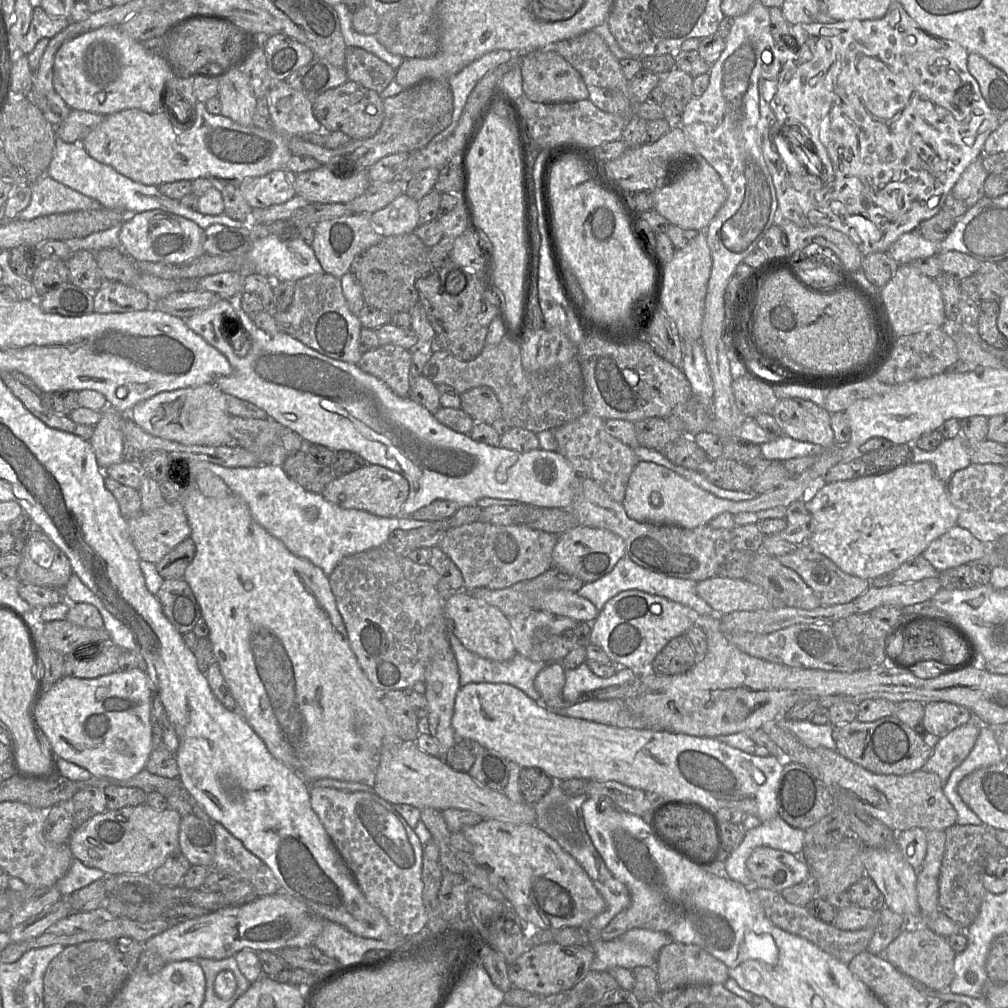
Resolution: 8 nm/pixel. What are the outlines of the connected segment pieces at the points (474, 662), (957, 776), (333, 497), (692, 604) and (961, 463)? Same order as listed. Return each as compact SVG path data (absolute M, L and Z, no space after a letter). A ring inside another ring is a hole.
M449 633L449 642L455 655L459 670L460 685L464 686L470 683L503 683L509 684L521 690L530 699L543 704L543 700L534 688L534 680L537 674L548 664L537 662L516 654L507 661L494 661L482 658L470 652L461 641L453 634Z
M981 726L973 749L968 757L956 767L944 784L944 794L958 814L960 825L982 824L981 819L964 803L958 794L958 784L974 771L1000 763L1005 753L998 744L991 727Z
M366 464L365 466L336 477L321 494L330 503L347 509L366 511L378 517L395 517L407 500L409 483L399 473L380 465Z
M625 555L616 563L611 572L594 582L584 583L577 593L591 601L599 611L602 610L608 600L618 593L626 590L640 590L649 594L663 596L671 601L688 606L697 615L713 615L715 613L713 609L697 594L696 584L697 582L694 580L675 578L648 570Z
M962 433L952 439L943 439L933 451L925 451L911 444L913 463L930 463L940 480L947 482L952 475L968 467L972 462L969 456L969 441Z

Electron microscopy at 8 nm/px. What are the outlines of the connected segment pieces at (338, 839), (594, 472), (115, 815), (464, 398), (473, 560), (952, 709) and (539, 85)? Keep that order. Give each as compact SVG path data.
M312 785L309 796L313 811L352 872L367 901L383 914L401 936L421 933L428 922L423 902L423 845L413 829L391 803L379 797L374 791L345 792L331 787Z
M583 413L575 420L554 429L557 452L570 462L580 477L599 483L612 499L622 503L629 477L639 460L631 447L605 430L604 421L598 416Z
M146 803L106 810L74 828L68 845L74 858L108 875L150 875L168 857L180 852L179 823L180 815L177 811L171 808L156 810Z
M487 386L471 388L460 394L461 409L474 422L491 424L501 416L501 405L494 391Z
M482 520L448 528L439 547L459 568L464 589L505 589L516 583L534 579L553 566L552 553L558 536L530 528L524 524L502 526Z
M931 702L924 705L921 725L925 732L939 738L972 718L972 713L966 707L949 702Z
M551 49L535 50L520 56L523 95L534 102L562 103L589 99L586 84L579 72Z

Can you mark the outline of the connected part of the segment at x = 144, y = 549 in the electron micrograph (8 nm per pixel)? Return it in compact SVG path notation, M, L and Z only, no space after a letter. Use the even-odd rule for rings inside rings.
M166 502L152 511L128 518L130 536L141 560L157 564L178 544L190 538L191 529L179 502Z

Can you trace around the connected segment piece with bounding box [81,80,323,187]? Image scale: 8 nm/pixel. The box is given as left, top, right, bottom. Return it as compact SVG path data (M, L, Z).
M285 80L275 81L268 92L268 106L273 128L264 130L256 126L242 126L222 114L208 112L204 102L195 104L195 119L188 126L178 123L178 117L185 114L169 113L148 114L139 109L127 109L106 115L102 123L92 130L81 142L87 153L95 160L113 167L129 179L144 184L158 186L179 180L193 181L197 178L210 179L215 187L226 184L240 186L247 177L264 176L274 170L286 168L292 155L288 147L288 139L293 136L302 137L307 133L323 131L322 125L313 113L312 102L301 92L293 89Z

